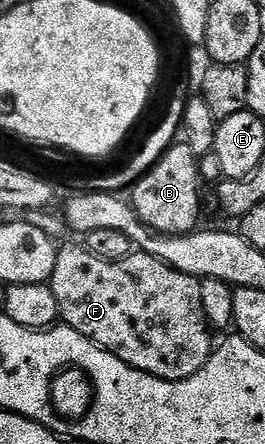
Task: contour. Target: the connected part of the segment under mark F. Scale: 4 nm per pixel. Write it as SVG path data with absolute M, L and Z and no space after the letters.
M79 244L67 245L64 249L62 246L56 252L49 284L57 298L62 324L117 355L117 359L137 371L145 371L161 380L179 381L189 379L189 375L197 375L213 352L213 329L201 307L199 282L200 278L177 271L148 253L133 251L120 261L106 261L97 259L97 255Z

